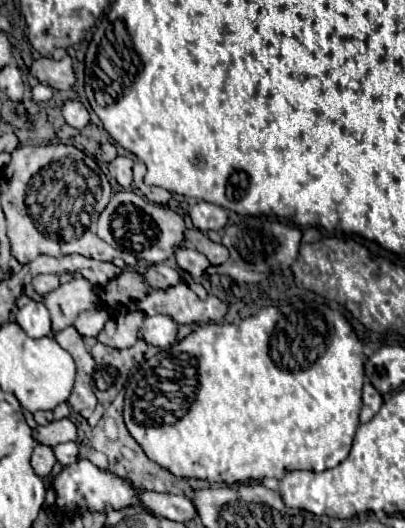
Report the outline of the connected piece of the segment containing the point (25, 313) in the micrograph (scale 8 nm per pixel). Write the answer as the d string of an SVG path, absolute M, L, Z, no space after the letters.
M31 300L17 312L17 324L31 336L31 338L43 338L51 336L51 320L49 310L43 302Z

